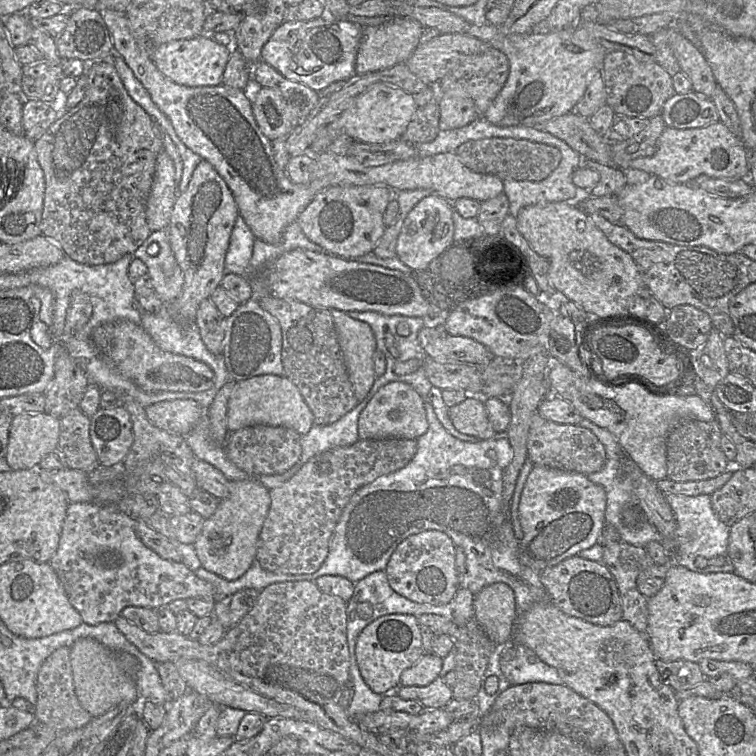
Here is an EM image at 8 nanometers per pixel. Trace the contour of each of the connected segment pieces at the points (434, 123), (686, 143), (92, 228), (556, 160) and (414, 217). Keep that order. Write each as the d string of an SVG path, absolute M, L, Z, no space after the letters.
M431 100L417 108L400 139L410 144L431 142L440 131L439 122L438 100Z
M718 121L702 128L666 127L658 139L654 155L631 161L629 168L657 175L671 184L690 183L699 175L718 179L745 179L749 174L750 151L741 138Z
M111 53L88 64L85 72L88 87L84 98L75 107L60 111L58 119L34 142L37 160L45 178L41 234L56 243L72 260L85 265L114 263L127 254L133 254L151 235L146 220L146 202L153 182L157 156L163 149L162 132L154 120L127 93L115 69L115 58L116 55Z
M485 138L461 144L456 152L462 163L477 173L492 174L502 180L541 181L560 164L562 154L554 146L526 139Z
M436 194L417 203L407 214L398 236L396 253L414 271L424 269L433 259L454 243L453 204Z

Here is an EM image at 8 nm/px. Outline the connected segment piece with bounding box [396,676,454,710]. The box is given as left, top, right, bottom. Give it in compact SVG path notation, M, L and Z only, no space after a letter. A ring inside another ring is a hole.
M440 676L427 686L399 686L396 694L404 700L419 702L425 710L444 708L454 698L453 688Z

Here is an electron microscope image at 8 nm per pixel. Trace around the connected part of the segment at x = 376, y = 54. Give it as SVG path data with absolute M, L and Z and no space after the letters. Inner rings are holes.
M394 17L380 26L365 26L362 29L360 45L355 60L355 75L385 70L405 63L420 43L423 26L413 18Z

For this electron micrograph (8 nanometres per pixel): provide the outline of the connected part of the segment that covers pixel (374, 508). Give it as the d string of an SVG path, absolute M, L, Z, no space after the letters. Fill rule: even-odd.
M429 401L425 402L424 407L428 429L416 439L417 451L415 456L403 468L382 475L353 493L334 528L329 542L328 554L316 572L300 575L278 574L263 569L259 562L254 560L245 574L234 581L228 581L202 567L194 571L195 574L214 586L217 597L226 597L246 588L261 591L265 587L279 582L315 581L323 575L342 576L353 583L357 583L375 571L385 571L393 552L409 536L427 530L437 530L444 532L451 538L456 547L463 549L466 555L467 571L461 579L460 585L468 588L475 596L488 585L499 582L507 584L514 592L517 616L528 611L536 603L548 601L548 593L540 580L540 573L519 562L520 540L514 535L510 521L510 510L505 510L505 500L503 499L504 470L498 470L496 467L486 469L490 465L504 468L512 461L513 449L506 435L497 435L494 438L477 442L459 440L443 427ZM490 449L496 451L496 459L491 459L488 456Z

